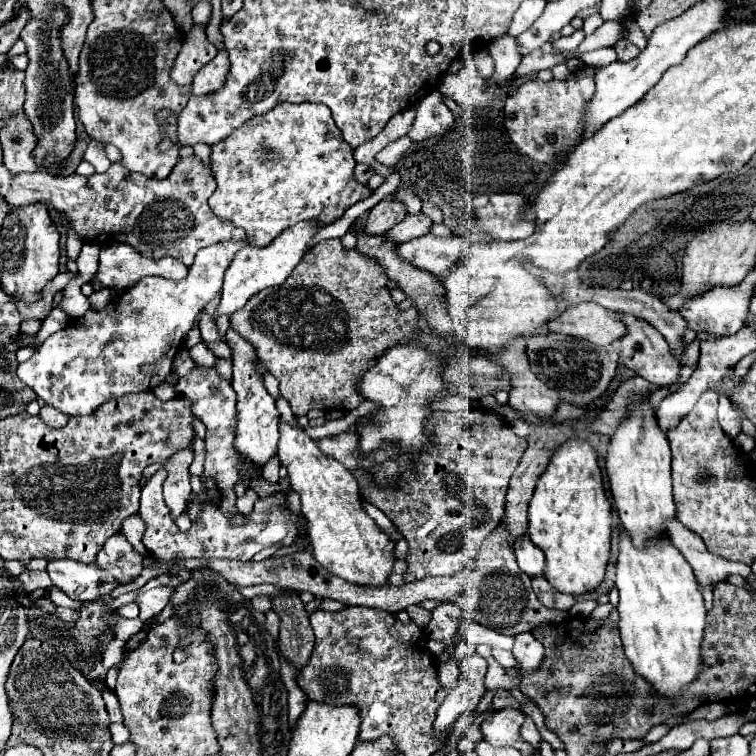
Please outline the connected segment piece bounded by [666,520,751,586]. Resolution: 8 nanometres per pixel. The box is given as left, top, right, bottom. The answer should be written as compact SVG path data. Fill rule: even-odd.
M678 520L670 522L670 526L666 526L666 530L668 530L668 536L674 542L674 546L678 546L682 556L692 566L694 576L700 586L716 586L718 582L726 580L726 576L729 575L738 574L744 578L750 575L750 566L734 564L720 556L710 554L706 550L704 542L700 540L700 536L694 534L690 528L682 526Z

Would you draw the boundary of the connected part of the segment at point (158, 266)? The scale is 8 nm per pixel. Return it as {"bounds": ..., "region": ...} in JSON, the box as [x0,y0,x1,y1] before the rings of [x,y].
{"bounds":[96,244,188,288],"region":[[[128,244],[102,246],[100,252],[100,270],[96,278],[106,288],[130,288],[144,276],[162,276],[170,280],[182,280],[188,274],[188,266],[174,258],[152,260],[138,254]]]}

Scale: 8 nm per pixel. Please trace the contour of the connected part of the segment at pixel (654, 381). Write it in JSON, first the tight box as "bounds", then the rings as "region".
{"bounds":[620,314,682,392],"region":[[[620,314],[620,318],[622,318],[622,322],[628,328],[628,332],[620,338],[620,358],[622,358],[622,364],[626,368],[630,368],[636,376],[648,380],[650,386],[652,386],[652,392],[662,390],[662,388],[668,388],[672,392],[680,390],[682,388],[682,384],[678,384],[680,364],[674,358],[674,354],[670,354],[670,346],[662,338],[662,334],[654,326],[650,326],[646,320],[634,318],[630,314]]]}

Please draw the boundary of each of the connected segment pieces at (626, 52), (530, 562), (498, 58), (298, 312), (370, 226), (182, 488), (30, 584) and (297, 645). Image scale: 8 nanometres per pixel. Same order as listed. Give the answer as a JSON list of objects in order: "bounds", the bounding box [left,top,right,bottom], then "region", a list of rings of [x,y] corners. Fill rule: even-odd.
[{"bounds":[614,39,640,62],"region":[[[621,39],[614,44],[614,50],[618,55],[618,60],[628,62],[640,53],[640,49],[634,44],[628,44],[628,40]]]},{"bounds":[514,534,544,576],"region":[[[524,534],[522,538],[518,538],[518,542],[514,542],[514,554],[518,560],[518,566],[528,574],[528,576],[536,576],[544,572],[544,554],[542,550],[538,550],[530,536]]]},{"bounds":[486,34,520,82],"region":[[[504,34],[502,38],[494,38],[488,44],[488,52],[494,58],[494,74],[486,80],[486,82],[506,82],[512,78],[514,70],[520,64],[520,54],[518,54],[518,46],[516,40],[508,34]]]},{"bounds":[230,238,454,418],"region":[[[338,238],[324,240],[300,260],[282,286],[272,286],[254,294],[242,310],[232,314],[230,326],[254,344],[266,370],[278,378],[280,392],[288,400],[296,418],[306,416],[310,408],[346,412],[358,408],[364,402],[362,394],[358,394],[358,374],[362,374],[386,346],[394,346],[394,342],[410,342],[410,338],[418,338],[428,350],[454,350],[454,346],[448,346],[440,336],[426,334],[418,328],[418,310],[410,308],[398,312],[386,282],[388,278],[380,264],[370,262],[356,250],[346,250]]]},{"bounds":[364,200,408,234],"region":[[[382,200],[380,204],[376,204],[370,210],[370,216],[368,216],[364,228],[370,234],[384,234],[392,226],[402,222],[406,218],[406,214],[408,214],[408,210],[406,210],[406,206],[402,202],[398,202],[398,200]]]},{"bounds":[156,450,194,518],"region":[[[178,450],[178,454],[172,454],[166,458],[166,462],[160,462],[156,466],[162,466],[168,472],[168,478],[164,482],[164,502],[172,512],[172,518],[176,518],[184,510],[184,502],[190,494],[190,472],[188,466],[194,460],[194,450]]]},{"bounds":[17,570,53,592],"region":[[[27,570],[17,576],[18,581],[28,592],[35,590],[48,590],[53,583],[45,571]]]},{"bounds":[272,590,314,670],"region":[[[282,590],[272,598],[272,608],[280,616],[280,652],[302,670],[314,648],[314,632],[308,622],[308,612],[294,590]]]}]

